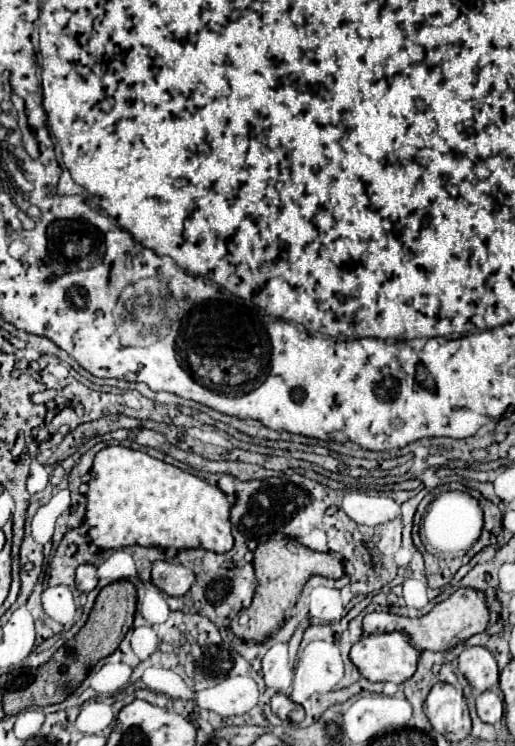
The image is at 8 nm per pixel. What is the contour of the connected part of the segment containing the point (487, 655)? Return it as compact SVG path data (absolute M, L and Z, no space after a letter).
M468 646L458 656L458 670L466 676L476 692L498 686L498 666L490 650L482 646Z

